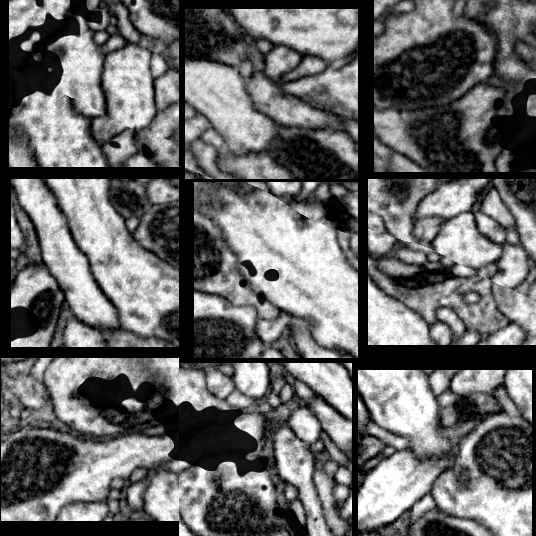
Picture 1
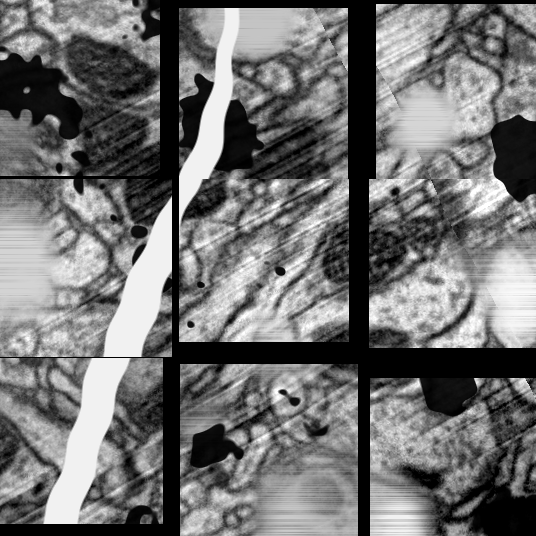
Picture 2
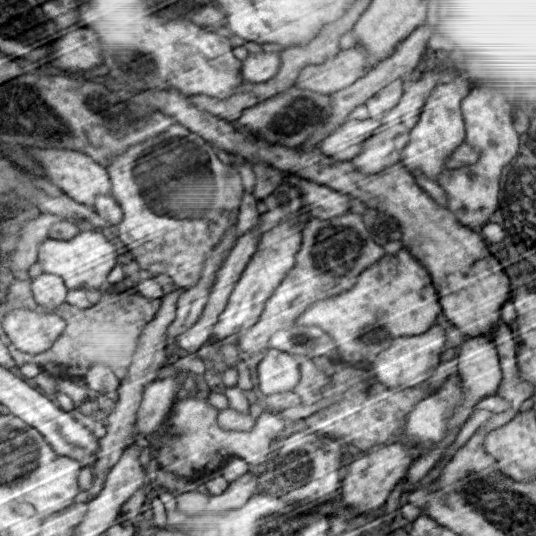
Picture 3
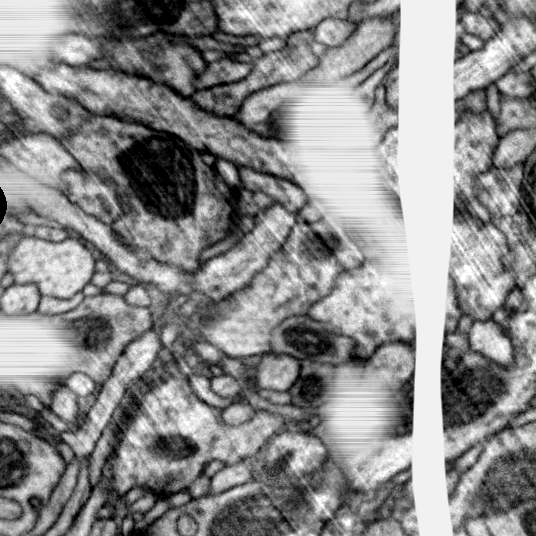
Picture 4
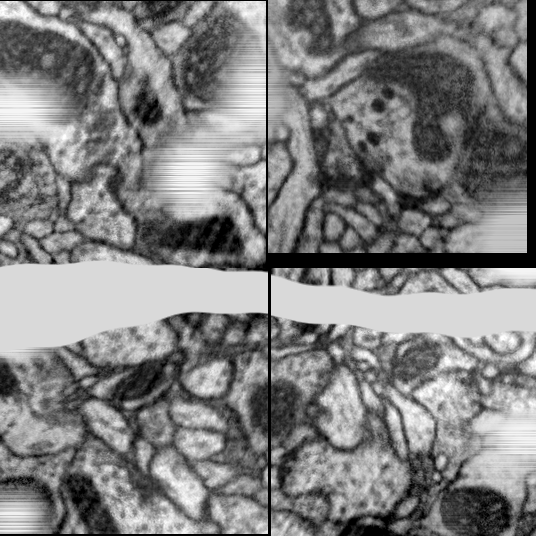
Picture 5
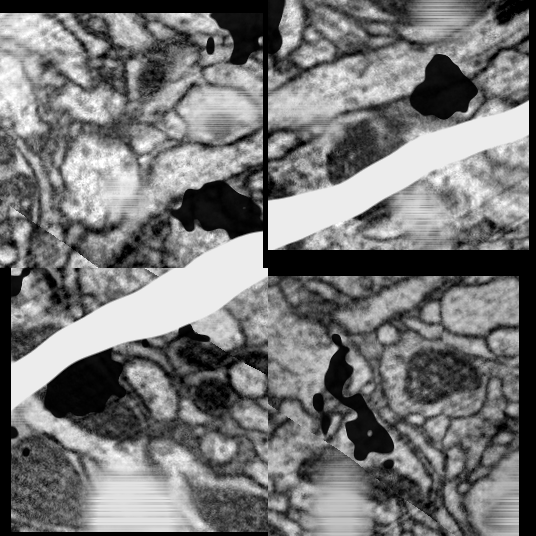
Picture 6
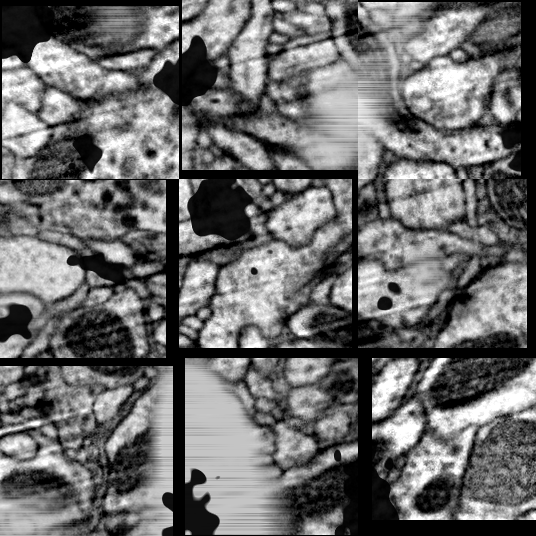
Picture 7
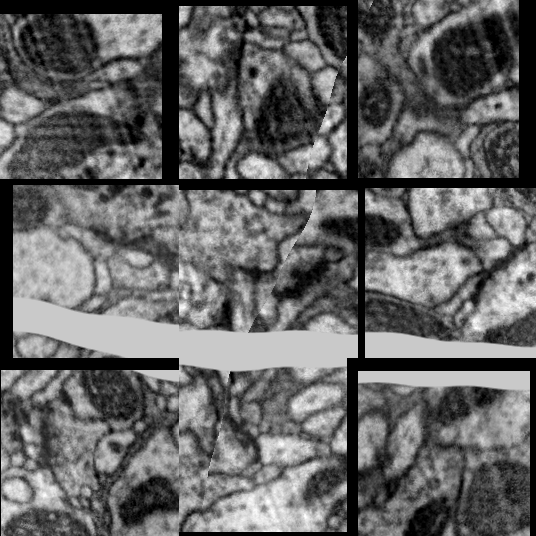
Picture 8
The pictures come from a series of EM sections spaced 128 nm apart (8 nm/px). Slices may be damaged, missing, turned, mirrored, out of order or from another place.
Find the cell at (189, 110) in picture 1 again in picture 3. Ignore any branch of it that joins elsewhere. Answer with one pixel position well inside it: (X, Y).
(381, 104)

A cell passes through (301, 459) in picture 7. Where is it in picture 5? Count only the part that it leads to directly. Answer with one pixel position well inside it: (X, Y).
(214, 476)

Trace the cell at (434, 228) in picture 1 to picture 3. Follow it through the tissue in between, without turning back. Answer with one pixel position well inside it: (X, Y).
(107, 207)

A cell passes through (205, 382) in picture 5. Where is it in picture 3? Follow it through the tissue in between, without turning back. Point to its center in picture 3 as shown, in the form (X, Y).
(279, 373)

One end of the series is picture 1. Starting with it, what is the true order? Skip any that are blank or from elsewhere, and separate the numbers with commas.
1, 2, 3, 4, 6, 7, 8, 5

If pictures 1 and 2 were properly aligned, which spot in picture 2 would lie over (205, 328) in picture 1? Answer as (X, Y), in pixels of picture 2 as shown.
(329, 330)

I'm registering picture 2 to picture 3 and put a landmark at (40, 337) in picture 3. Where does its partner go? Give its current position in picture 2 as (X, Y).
(26, 344)

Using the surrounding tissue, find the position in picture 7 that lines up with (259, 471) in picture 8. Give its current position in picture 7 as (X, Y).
(272, 464)

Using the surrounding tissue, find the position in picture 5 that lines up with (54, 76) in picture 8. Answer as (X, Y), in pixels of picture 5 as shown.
(447, 0)

